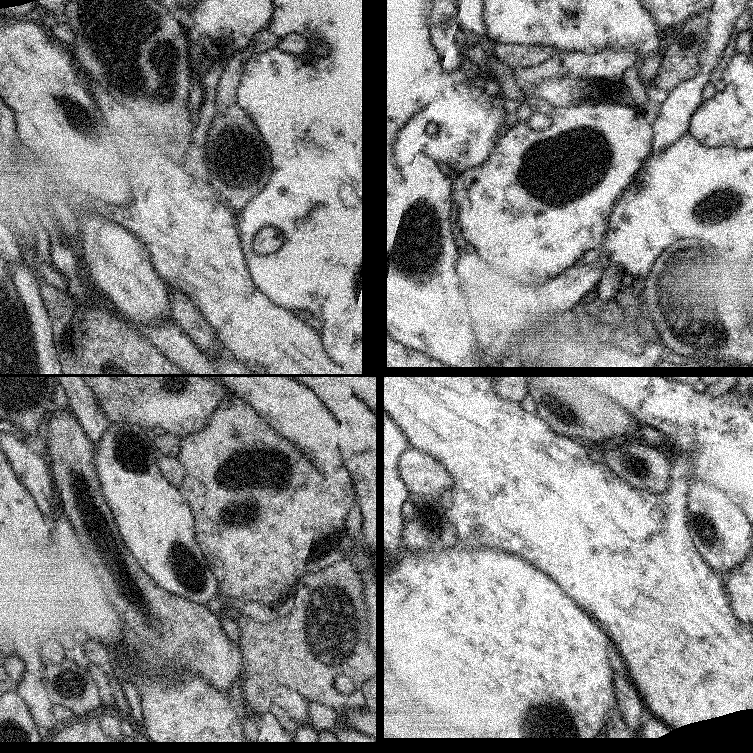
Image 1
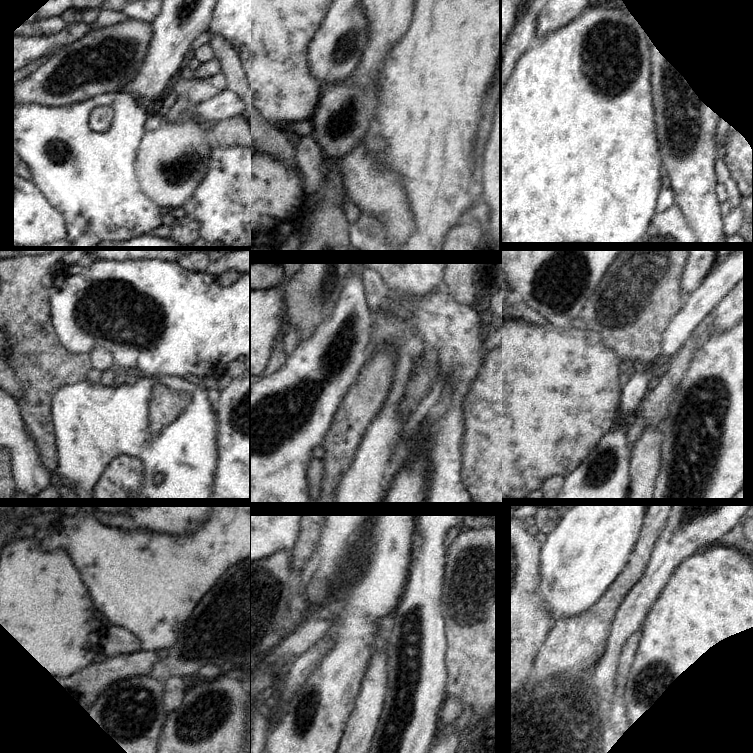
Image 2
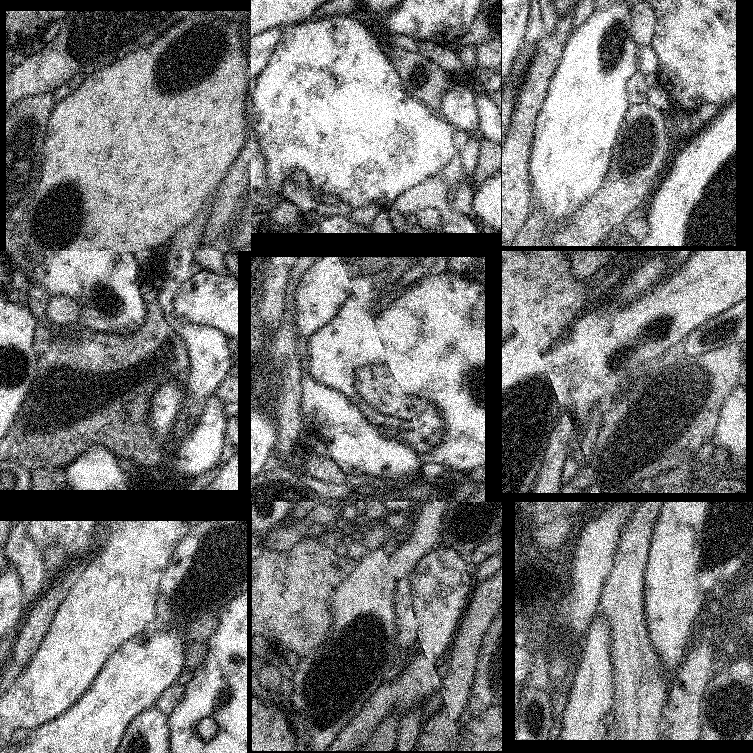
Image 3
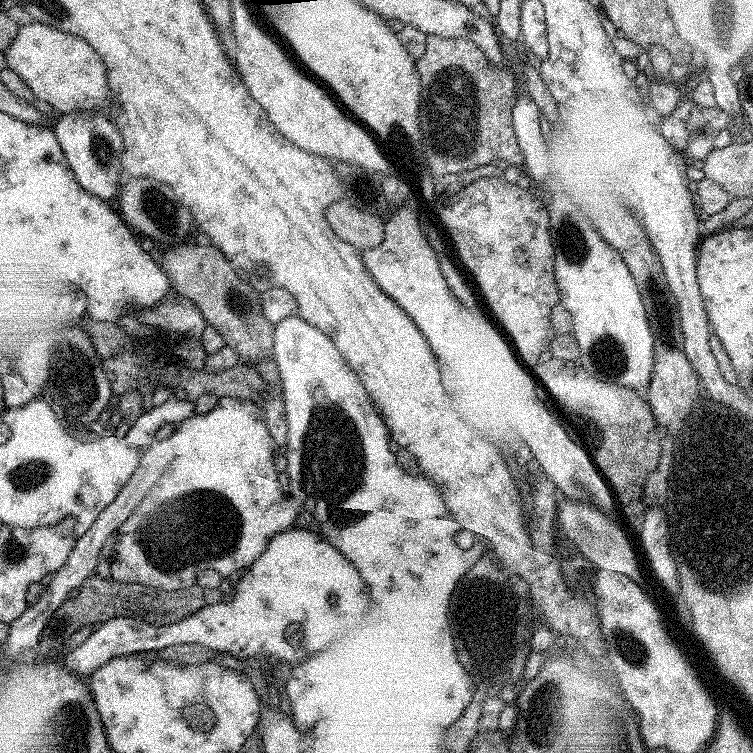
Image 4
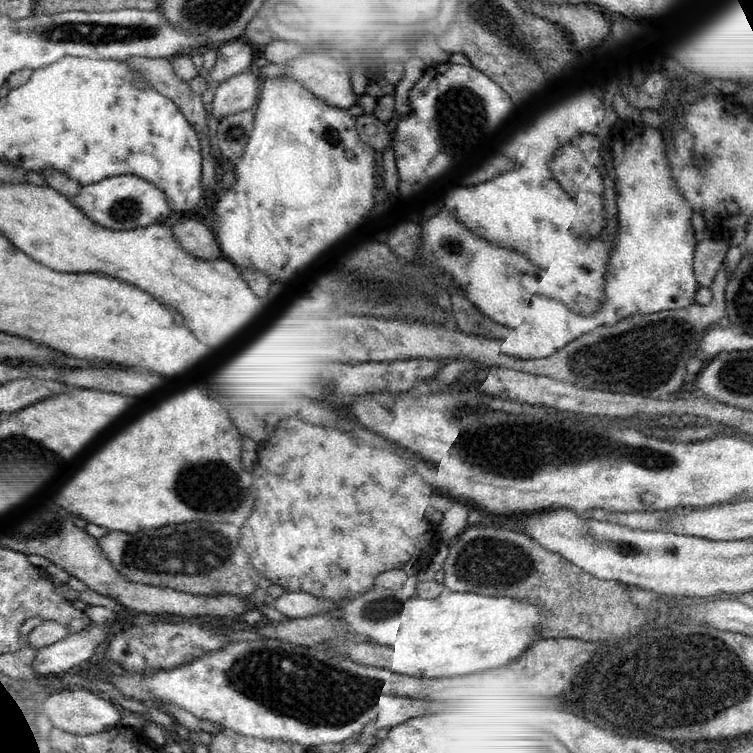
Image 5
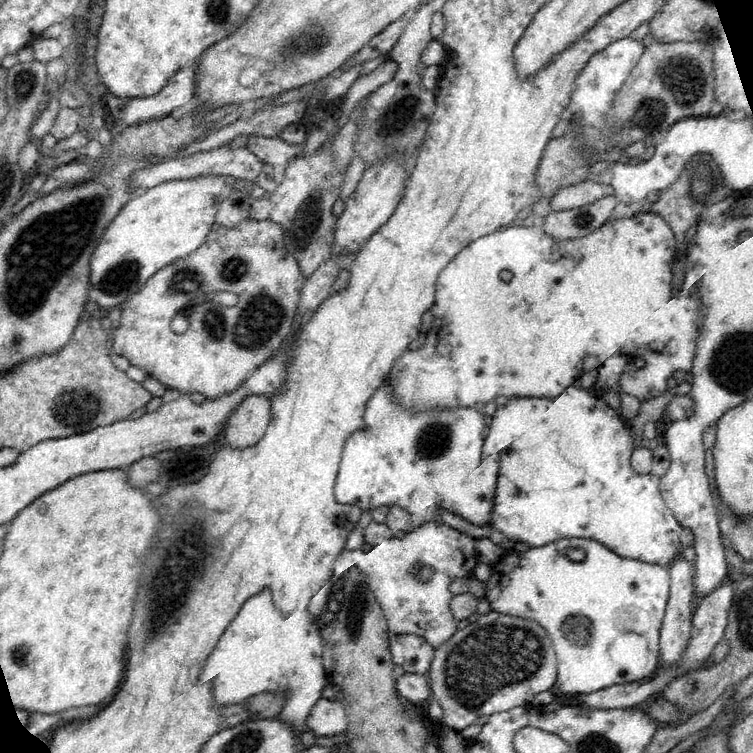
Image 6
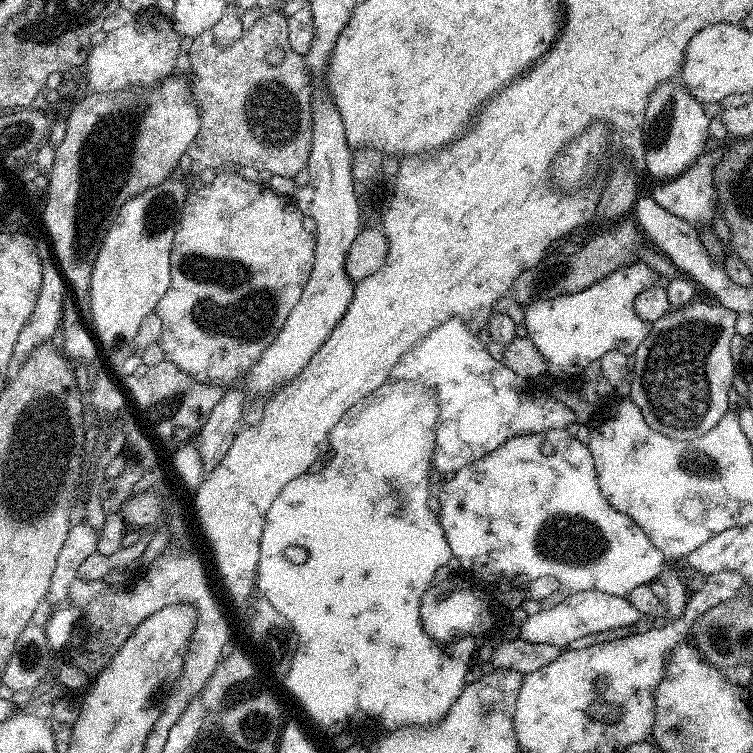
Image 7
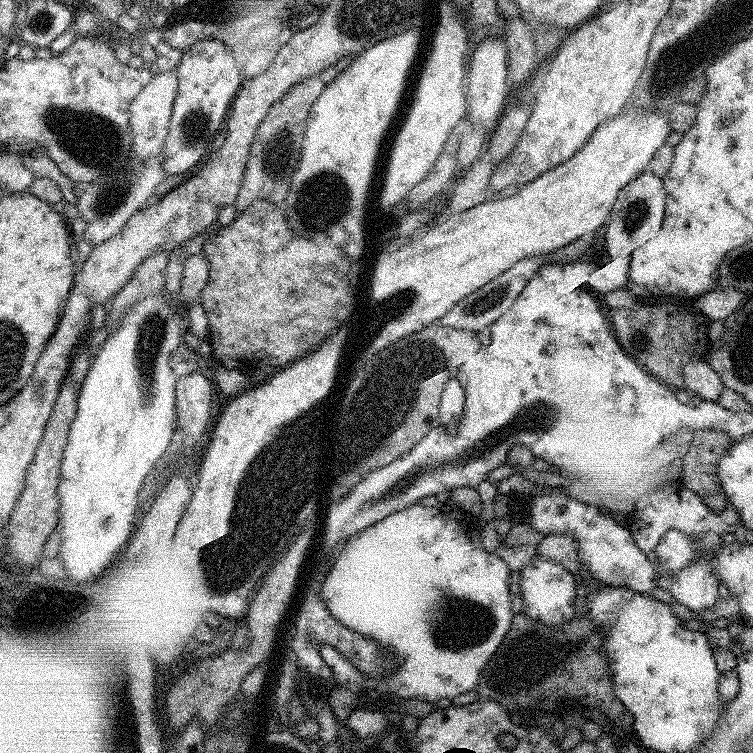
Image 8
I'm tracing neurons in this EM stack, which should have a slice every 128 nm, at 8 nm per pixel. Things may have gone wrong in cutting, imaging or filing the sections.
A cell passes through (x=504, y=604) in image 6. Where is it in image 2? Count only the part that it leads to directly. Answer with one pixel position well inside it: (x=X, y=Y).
(x=88, y=178)

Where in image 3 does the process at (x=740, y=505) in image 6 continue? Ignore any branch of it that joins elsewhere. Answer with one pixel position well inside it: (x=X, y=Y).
(x=96, y=473)

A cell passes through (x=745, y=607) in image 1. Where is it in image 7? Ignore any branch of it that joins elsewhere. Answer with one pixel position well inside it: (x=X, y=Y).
(x=722, y=60)

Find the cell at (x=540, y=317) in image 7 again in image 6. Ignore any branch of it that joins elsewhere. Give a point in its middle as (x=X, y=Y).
(x=410, y=605)

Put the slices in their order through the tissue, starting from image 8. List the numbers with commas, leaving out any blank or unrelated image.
8, 3, 5, 2, 4, 1, 7, 6

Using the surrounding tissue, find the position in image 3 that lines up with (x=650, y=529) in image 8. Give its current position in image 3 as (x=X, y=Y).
(x=163, y=275)

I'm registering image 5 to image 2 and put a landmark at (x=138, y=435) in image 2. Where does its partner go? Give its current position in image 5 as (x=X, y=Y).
(x=518, y=148)

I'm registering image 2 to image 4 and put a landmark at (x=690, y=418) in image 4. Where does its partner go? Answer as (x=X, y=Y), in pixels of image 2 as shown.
(x=572, y=658)

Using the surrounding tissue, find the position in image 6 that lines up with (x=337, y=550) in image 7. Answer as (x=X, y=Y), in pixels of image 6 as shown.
(x=509, y=307)

